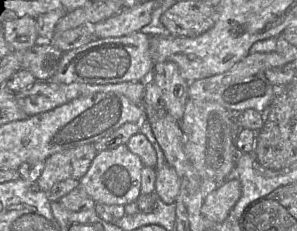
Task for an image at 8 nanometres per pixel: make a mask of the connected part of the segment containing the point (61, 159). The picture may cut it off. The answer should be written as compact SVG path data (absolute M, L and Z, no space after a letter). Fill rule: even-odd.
M85 144L49 156L36 181L38 187L44 192L49 192L60 181L80 180L88 171L97 153L93 144Z

